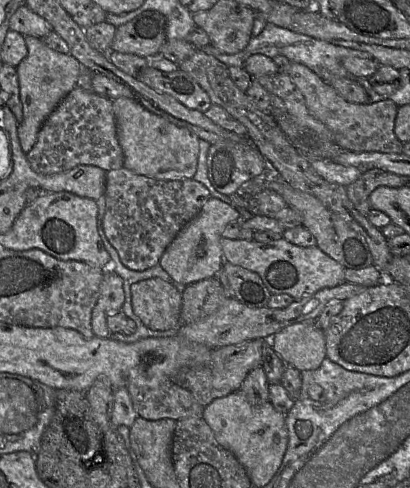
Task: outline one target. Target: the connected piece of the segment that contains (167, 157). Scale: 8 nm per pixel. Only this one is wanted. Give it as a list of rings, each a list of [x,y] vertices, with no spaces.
[[[135,97],[112,100],[116,135],[123,151],[123,167],[139,175],[165,181],[191,179],[196,173],[199,137],[187,128],[146,109]]]

